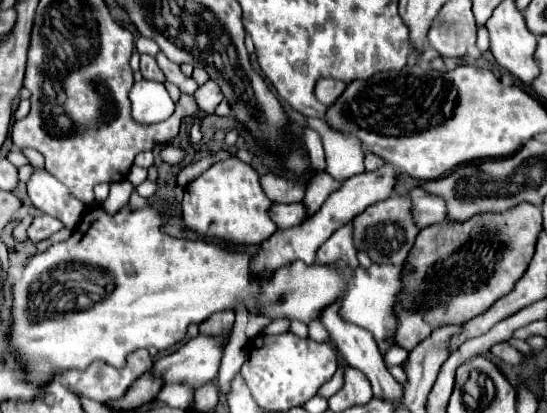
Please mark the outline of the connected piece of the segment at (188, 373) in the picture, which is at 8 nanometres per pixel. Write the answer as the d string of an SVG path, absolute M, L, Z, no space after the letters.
M198 333L198 337L190 339L178 351L154 361L154 373L160 375L166 385L180 383L196 389L218 375L226 343L224 335Z

